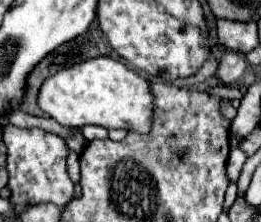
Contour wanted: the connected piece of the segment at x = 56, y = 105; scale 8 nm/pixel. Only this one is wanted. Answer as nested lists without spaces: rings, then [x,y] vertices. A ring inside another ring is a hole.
[[[111,57],[89,59],[49,77],[49,81],[41,85],[37,103],[49,117],[65,127],[99,125],[105,129],[127,129],[137,133],[151,131],[155,109],[151,83]]]

